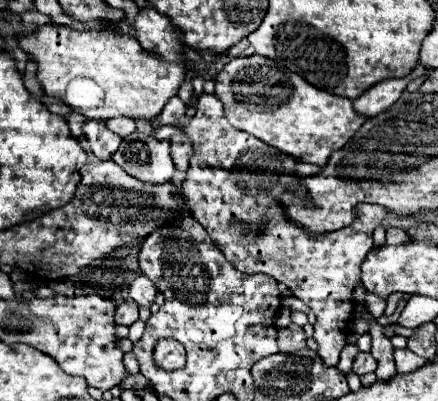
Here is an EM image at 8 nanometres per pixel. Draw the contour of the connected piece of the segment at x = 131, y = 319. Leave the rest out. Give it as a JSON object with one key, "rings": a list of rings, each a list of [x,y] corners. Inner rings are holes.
{"rings":[[[124,302],[116,308],[116,316],[114,316],[116,324],[124,324],[130,326],[138,320],[138,304],[136,302]]]}

